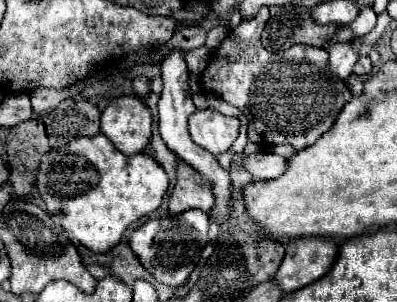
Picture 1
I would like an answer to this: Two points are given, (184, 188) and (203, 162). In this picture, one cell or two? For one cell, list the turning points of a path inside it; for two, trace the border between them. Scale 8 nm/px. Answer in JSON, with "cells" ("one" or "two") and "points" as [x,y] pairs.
{"cells":"two","points":[[177,158],[187,163],[187,165],[194,167],[199,173],[208,176],[211,180],[216,205],[210,216]]}

